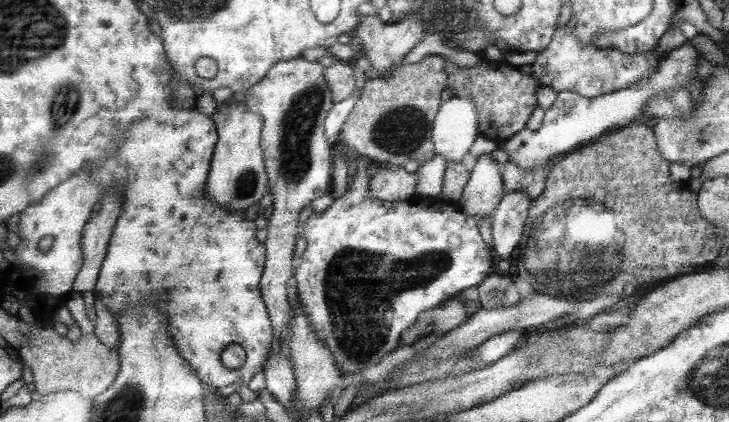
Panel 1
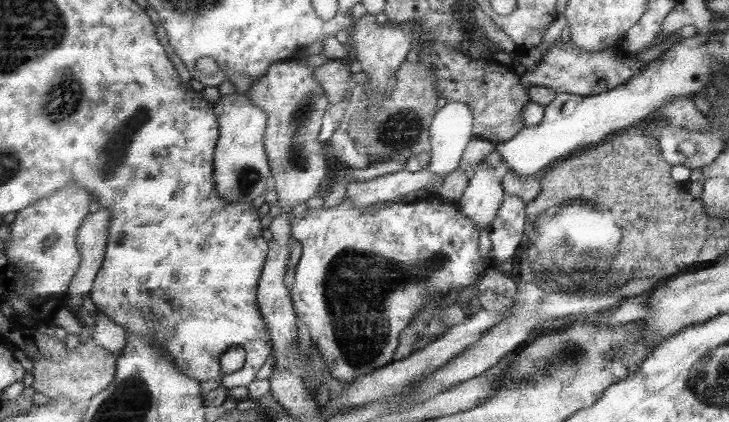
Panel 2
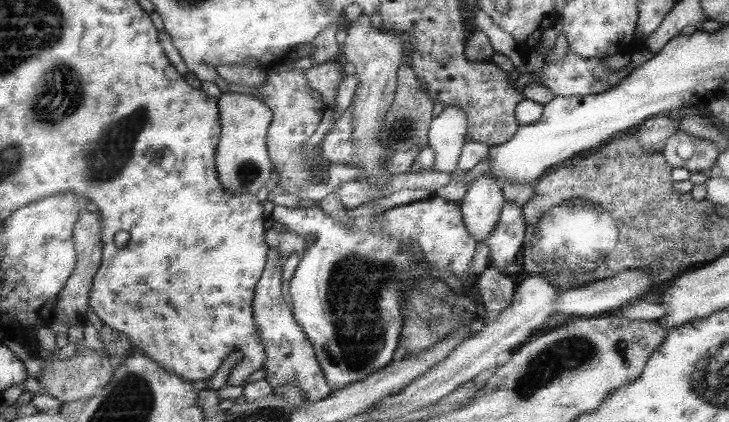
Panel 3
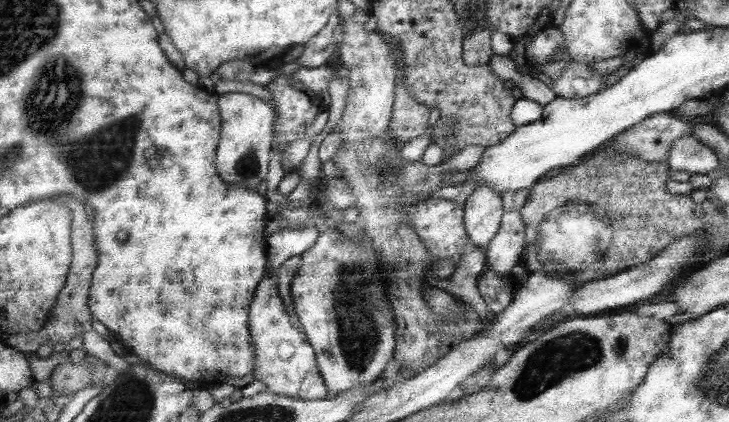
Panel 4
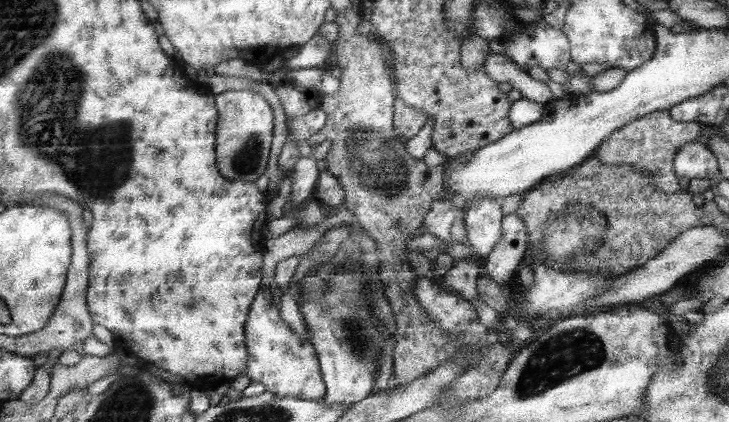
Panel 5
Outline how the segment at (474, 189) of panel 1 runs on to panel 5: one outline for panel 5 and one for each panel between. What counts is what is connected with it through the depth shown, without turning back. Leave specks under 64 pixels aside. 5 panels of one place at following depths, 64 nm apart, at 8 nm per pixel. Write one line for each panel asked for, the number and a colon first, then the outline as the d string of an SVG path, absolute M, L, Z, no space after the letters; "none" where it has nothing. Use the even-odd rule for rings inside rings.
2: M477 166L475 176L469 182L469 188L465 190L465 196L459 200L459 208L465 216L469 216L469 220L477 224L477 228L489 230L497 220L497 214L501 212L505 198L507 192L503 180L497 180L493 168Z
3: M485 174L475 180L473 186L469 186L467 196L461 200L461 208L465 214L465 224L469 226L469 232L477 238L477 242L489 242L493 232L501 224L505 206L507 198L495 176Z
4: M477 186L463 198L465 224L475 248L487 248L493 244L495 236L501 232L505 216L505 198L491 186Z
5: M495 196L481 198L471 208L467 208L467 216L465 216L467 238L475 254L481 256L483 260L491 256L491 252L497 248L499 240L503 238L505 218L507 218L505 210L501 208Z

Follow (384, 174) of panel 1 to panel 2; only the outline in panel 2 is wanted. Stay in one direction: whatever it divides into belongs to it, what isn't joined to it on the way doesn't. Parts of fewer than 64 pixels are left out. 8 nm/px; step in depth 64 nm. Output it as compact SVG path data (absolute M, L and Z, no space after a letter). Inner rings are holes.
M429 170L421 172L395 172L387 176L379 176L369 182L357 182L355 186L349 186L345 198L351 198L357 206L371 206L375 202L399 202L399 196L415 192L415 190L427 190L433 186L443 186L445 178L435 176Z

